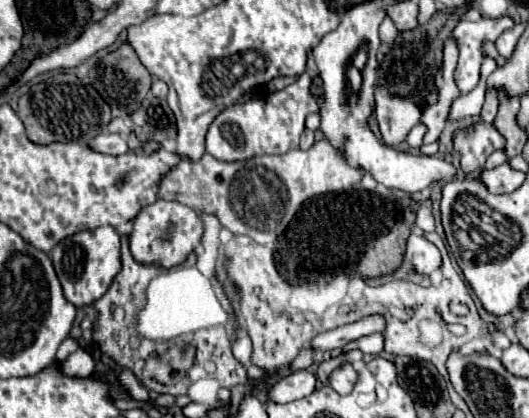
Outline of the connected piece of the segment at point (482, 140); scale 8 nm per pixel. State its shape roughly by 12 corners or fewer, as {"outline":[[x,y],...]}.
{"outline":[[487,89],[481,121],[453,133],[461,169],[479,173],[485,159],[505,149],[493,129],[497,91]]}

